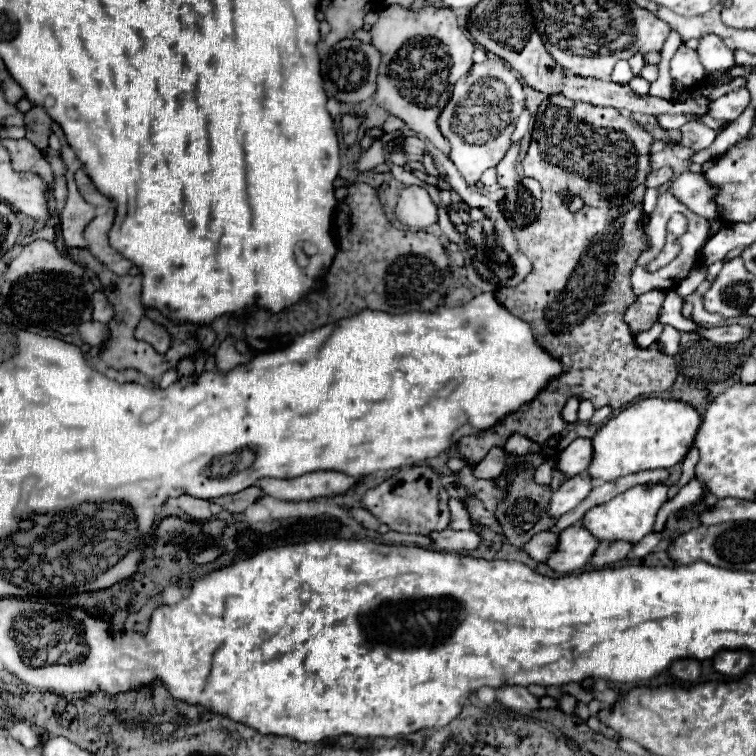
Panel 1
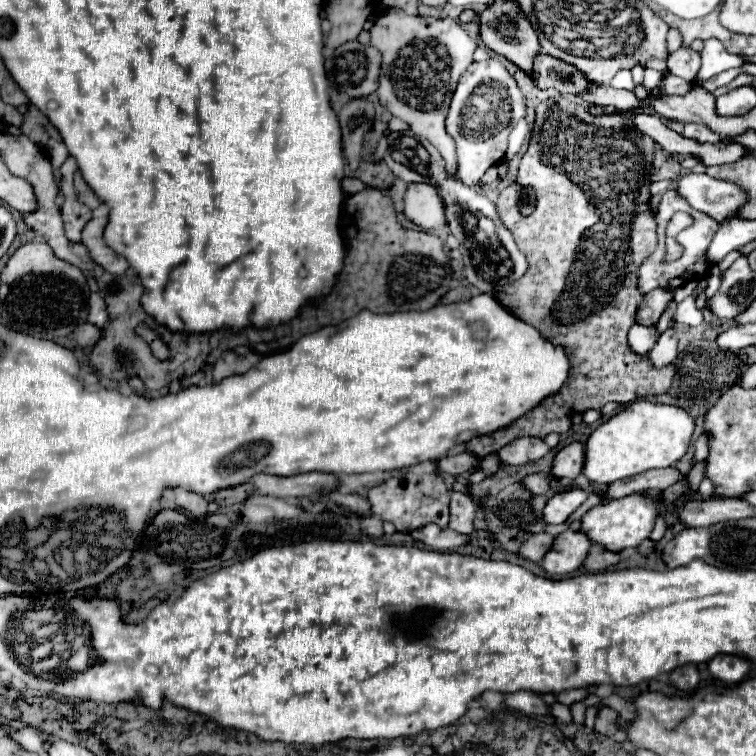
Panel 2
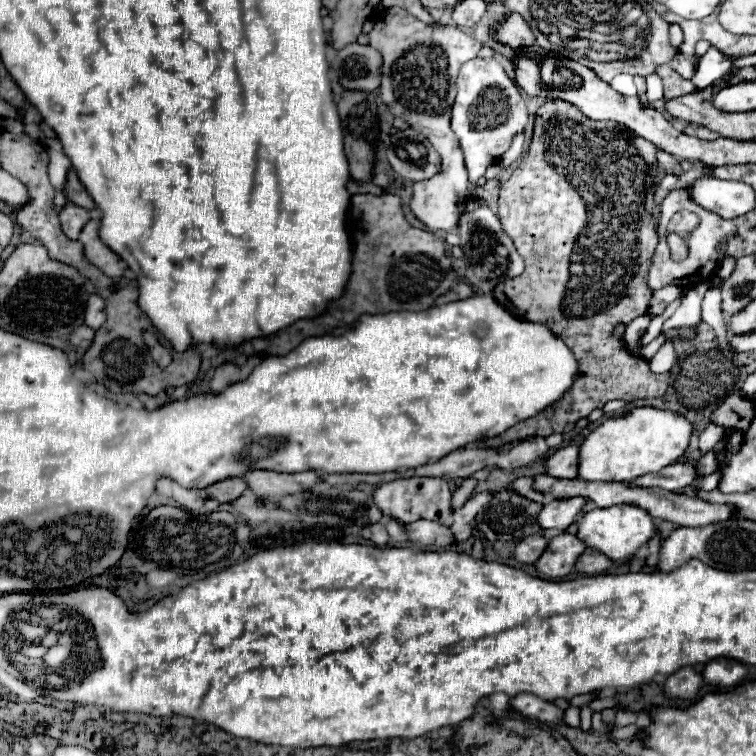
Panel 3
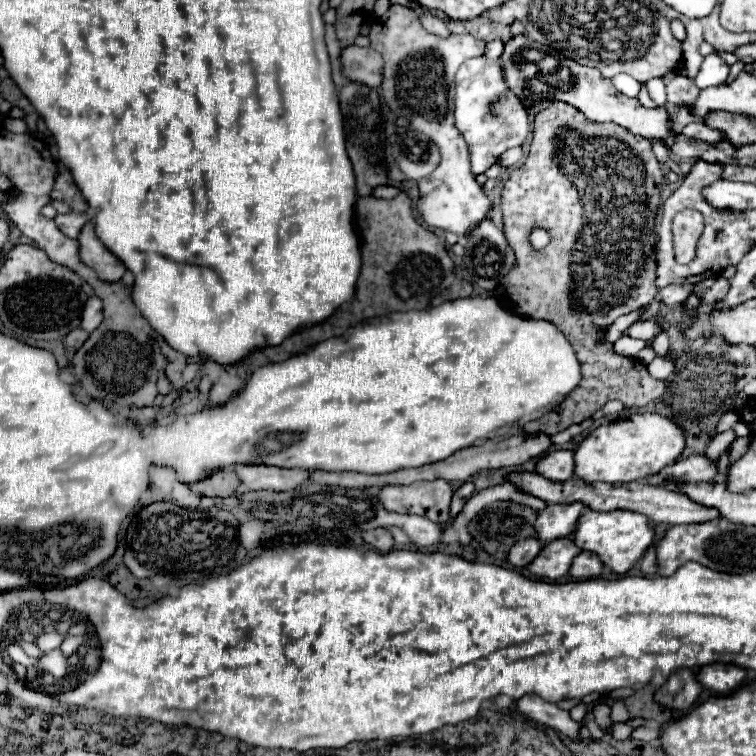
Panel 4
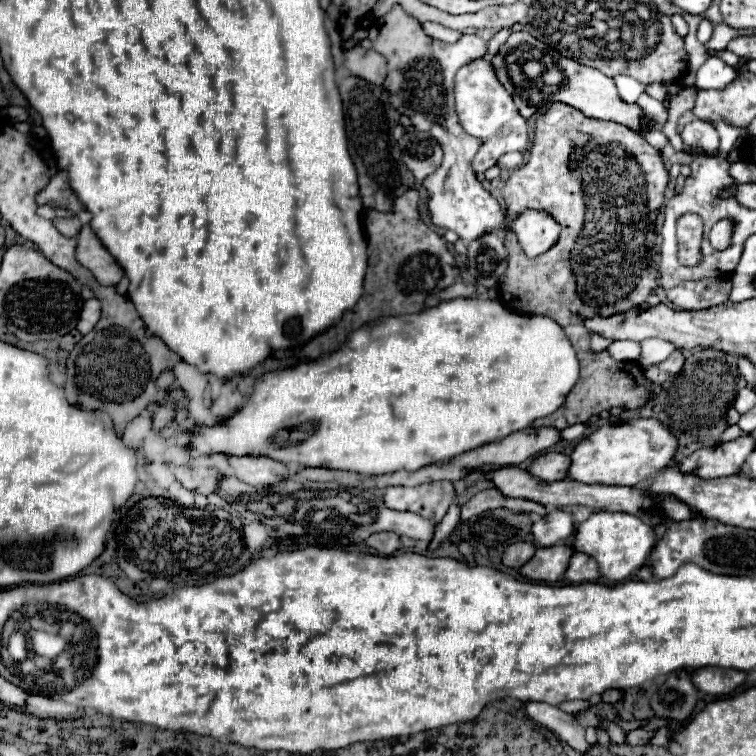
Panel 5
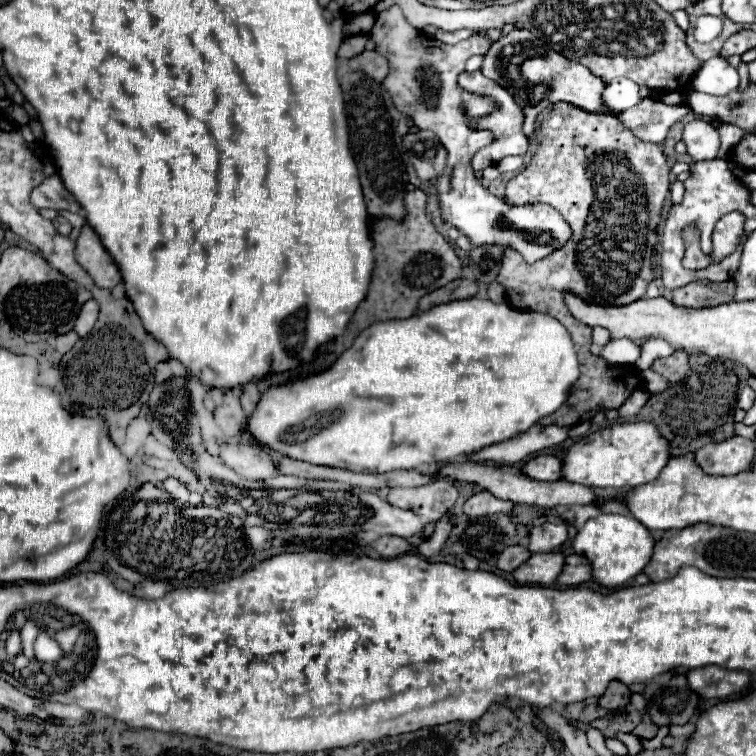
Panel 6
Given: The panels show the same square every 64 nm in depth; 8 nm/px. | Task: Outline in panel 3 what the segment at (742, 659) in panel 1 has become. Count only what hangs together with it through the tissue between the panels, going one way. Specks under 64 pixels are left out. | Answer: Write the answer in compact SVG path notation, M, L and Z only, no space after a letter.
M716 658L704 666L704 680L718 688L728 688L740 684L748 674L748 668L736 660L728 658Z

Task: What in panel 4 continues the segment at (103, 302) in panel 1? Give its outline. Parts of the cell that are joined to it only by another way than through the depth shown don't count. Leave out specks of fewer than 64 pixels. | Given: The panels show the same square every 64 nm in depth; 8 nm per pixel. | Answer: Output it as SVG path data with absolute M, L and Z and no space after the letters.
M88 298L86 306L84 306L84 312L82 312L82 328L92 332L100 326L102 322L102 300L100 298Z

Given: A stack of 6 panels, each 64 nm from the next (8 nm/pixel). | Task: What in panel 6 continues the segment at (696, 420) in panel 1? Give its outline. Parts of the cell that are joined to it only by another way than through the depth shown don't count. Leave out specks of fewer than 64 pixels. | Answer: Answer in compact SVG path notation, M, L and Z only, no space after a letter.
M636 422L612 426L610 434L608 428L604 428L576 442L562 458L562 472L560 458L538 456L522 466L522 474L540 482L554 482L564 478L590 488L634 488L656 480L668 458L668 442L658 434L658 430L650 422Z

